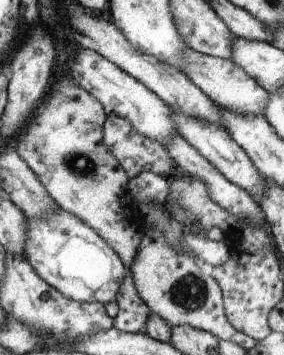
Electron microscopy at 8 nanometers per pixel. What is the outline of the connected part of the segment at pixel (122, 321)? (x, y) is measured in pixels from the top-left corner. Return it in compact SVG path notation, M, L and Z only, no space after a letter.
M127 268L127 280L117 297L118 313L113 318L118 332L147 334L147 324L151 318L151 309L135 288L131 268Z

